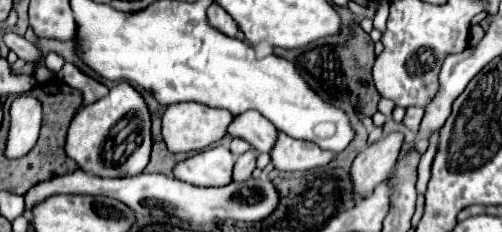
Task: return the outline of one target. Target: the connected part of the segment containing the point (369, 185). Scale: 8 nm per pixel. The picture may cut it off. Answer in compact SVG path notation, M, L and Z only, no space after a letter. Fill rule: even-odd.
M403 133L383 135L379 141L367 145L353 161L351 181L359 195L369 195L393 171L403 145Z

